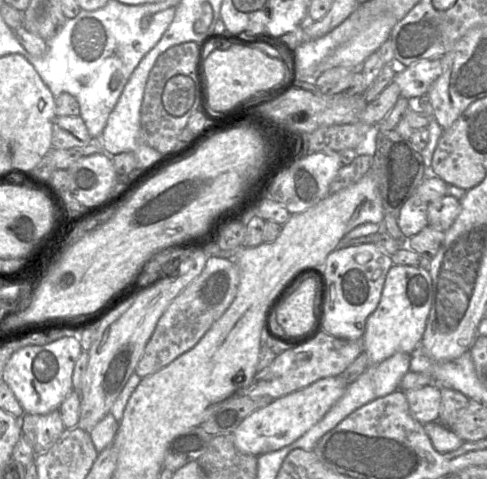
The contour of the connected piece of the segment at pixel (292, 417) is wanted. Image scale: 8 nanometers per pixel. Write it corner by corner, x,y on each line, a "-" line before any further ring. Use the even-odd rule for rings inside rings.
342,377
322,378
306,388
274,399
269,405
247,416
235,429
234,445
238,451
259,456
290,445
318,423
344,394
348,383

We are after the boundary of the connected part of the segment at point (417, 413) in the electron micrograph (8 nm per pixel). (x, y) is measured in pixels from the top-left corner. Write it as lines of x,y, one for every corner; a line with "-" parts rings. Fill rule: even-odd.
426,385
404,391
412,416
421,424
436,422
440,415
441,388

